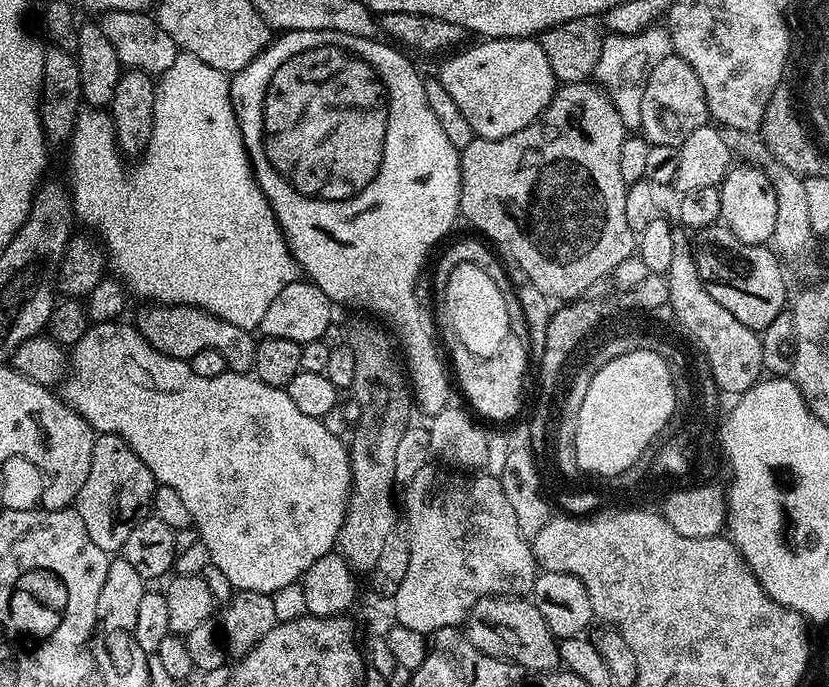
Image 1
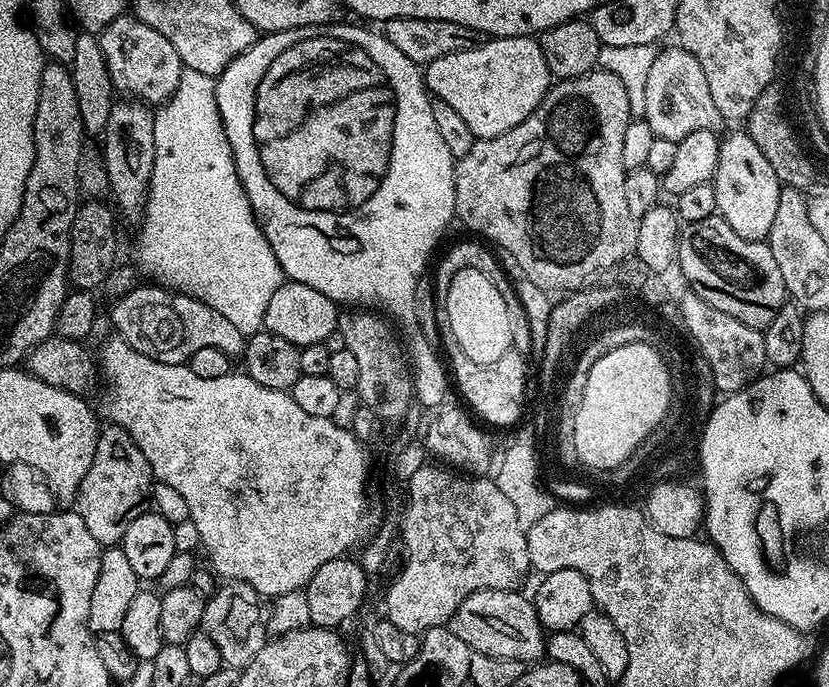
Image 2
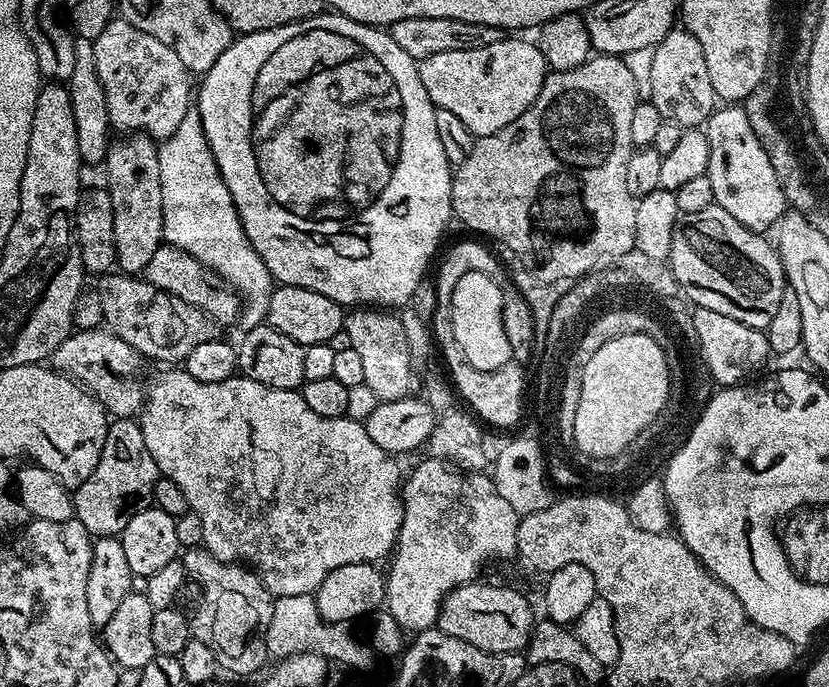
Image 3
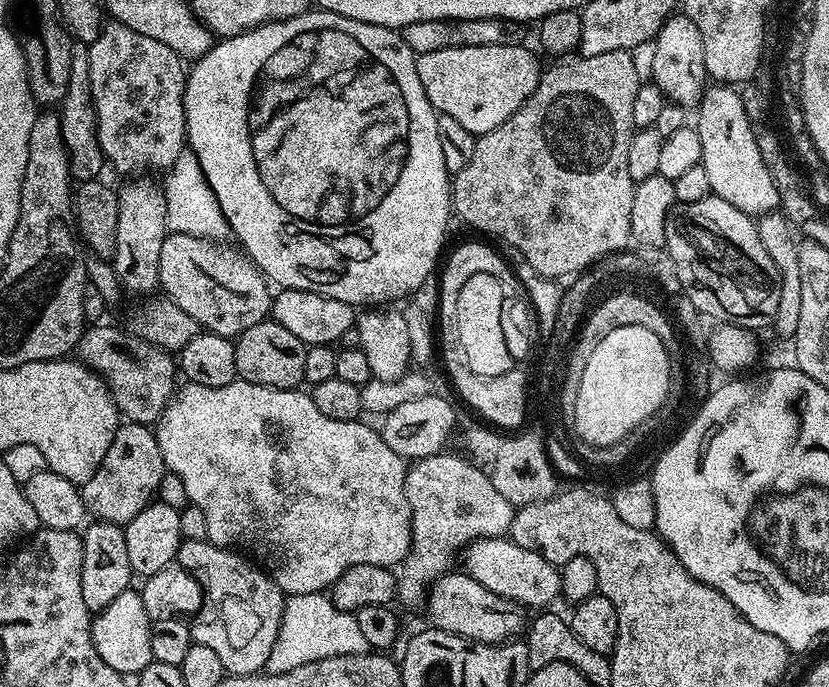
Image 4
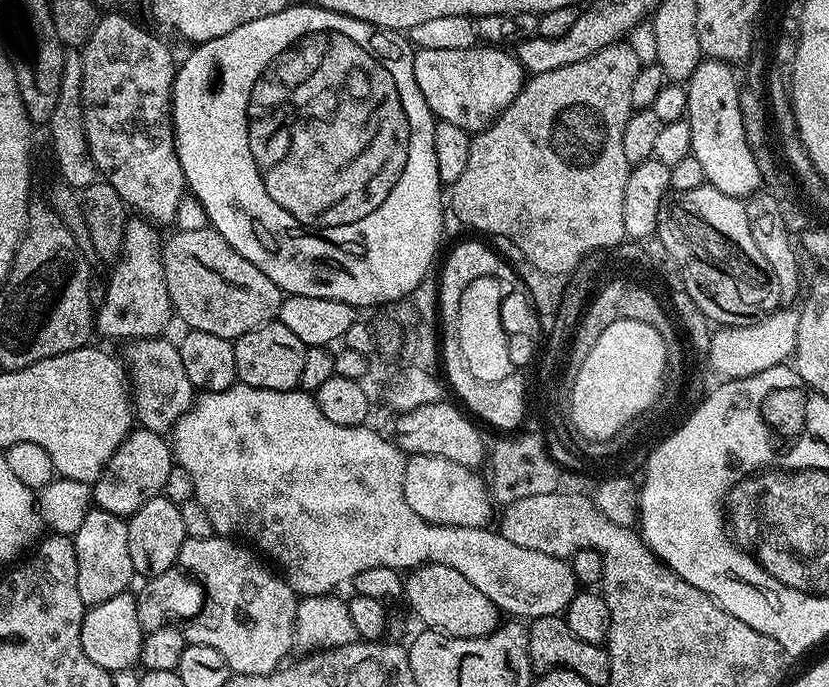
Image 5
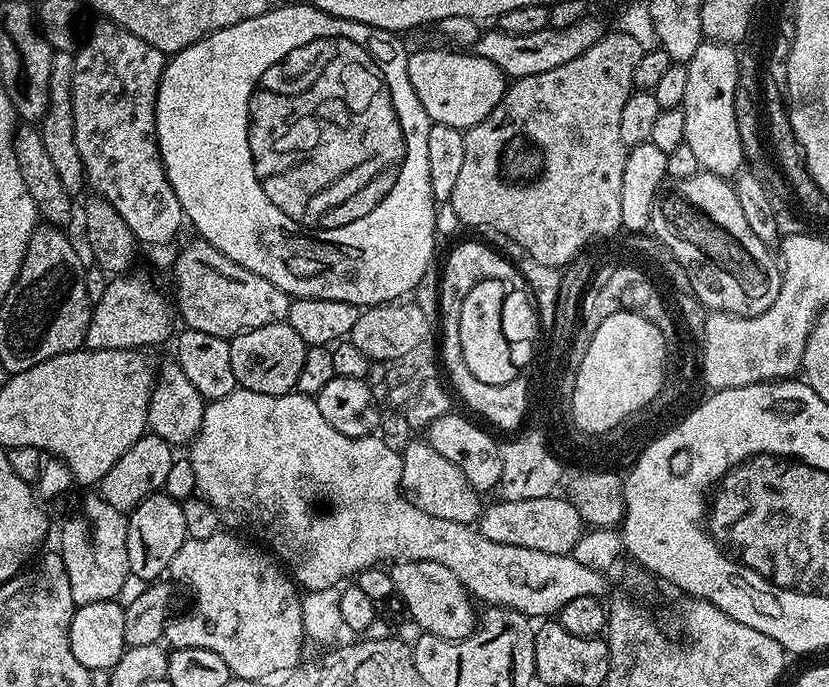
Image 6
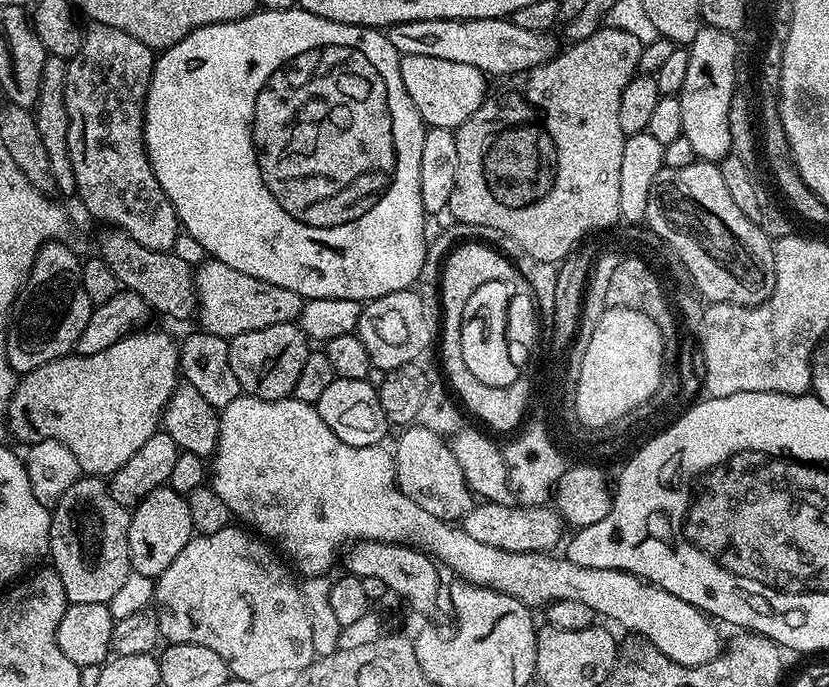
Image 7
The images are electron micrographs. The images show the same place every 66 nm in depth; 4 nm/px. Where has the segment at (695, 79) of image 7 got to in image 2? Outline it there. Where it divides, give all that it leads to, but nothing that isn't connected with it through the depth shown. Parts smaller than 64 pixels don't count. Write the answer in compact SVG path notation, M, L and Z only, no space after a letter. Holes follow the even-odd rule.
M729 131L720 141L718 150L718 170L710 181L714 186L714 198L716 199L716 210L730 230L735 230L741 238L747 240L764 240L770 234L770 225L774 223L774 213L778 211L778 198L780 197L781 182L774 169L767 162L765 155L755 144L753 138L747 131Z

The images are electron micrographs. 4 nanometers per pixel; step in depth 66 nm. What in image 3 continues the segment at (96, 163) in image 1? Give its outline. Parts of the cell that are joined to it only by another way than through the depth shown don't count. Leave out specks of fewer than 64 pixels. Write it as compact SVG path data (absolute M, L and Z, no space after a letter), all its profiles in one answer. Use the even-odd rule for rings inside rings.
M189 110L182 118L182 122L178 122L178 130L174 130L174 134L159 145L159 149L162 214L164 215L163 243L180 248L186 254L192 255L198 262L220 275L236 289L242 301L238 317L241 329L256 328L259 324L265 323L268 318L268 303L272 297L274 281L266 270L266 262L262 262L258 250L254 250L254 246L246 238L240 215L230 198L230 190L218 170L216 159L208 145L199 111Z

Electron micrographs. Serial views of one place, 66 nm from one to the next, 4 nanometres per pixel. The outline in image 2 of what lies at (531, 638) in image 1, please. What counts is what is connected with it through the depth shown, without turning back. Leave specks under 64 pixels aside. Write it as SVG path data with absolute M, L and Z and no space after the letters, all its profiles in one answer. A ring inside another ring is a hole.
M483 588L470 594L470 598L466 598L452 615L450 627L455 636L466 642L466 646L490 658L540 662L546 656L546 629L540 623L535 603L529 597L527 600L520 590Z

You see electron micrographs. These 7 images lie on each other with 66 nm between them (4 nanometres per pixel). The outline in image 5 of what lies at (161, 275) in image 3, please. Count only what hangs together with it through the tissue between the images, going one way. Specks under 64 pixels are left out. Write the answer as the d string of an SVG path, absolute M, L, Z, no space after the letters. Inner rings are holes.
M211 226L198 230L174 232L169 240L163 243L164 269L166 270L167 292L175 315L186 324L191 331L215 334L218 338L235 341L242 334L256 329L260 325L271 323L280 313L284 294L276 283L262 274L262 270L254 266L236 250Z

